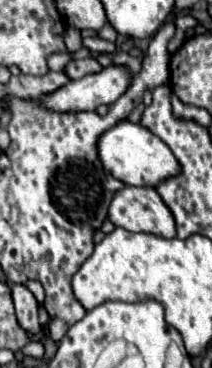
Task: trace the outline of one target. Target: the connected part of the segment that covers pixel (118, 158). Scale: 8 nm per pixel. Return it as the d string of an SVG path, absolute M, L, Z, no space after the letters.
M120 121L98 137L98 157L104 169L126 185L156 187L160 181L180 173L180 165L168 145L148 129L130 121Z

